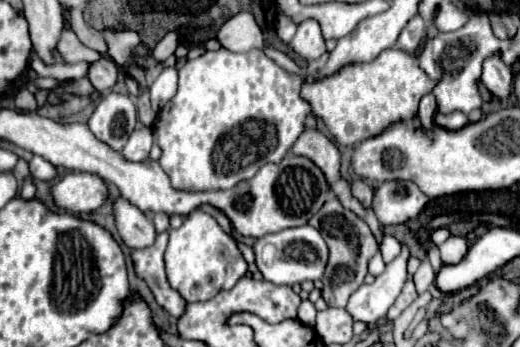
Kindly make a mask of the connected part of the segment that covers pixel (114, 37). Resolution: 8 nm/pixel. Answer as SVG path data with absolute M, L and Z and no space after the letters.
M103 30L101 34L103 34L103 38L105 38L107 44L109 44L109 56L111 56L119 66L131 62L131 52L133 52L133 48L141 42L137 32L127 32L127 30L123 30L123 32Z

